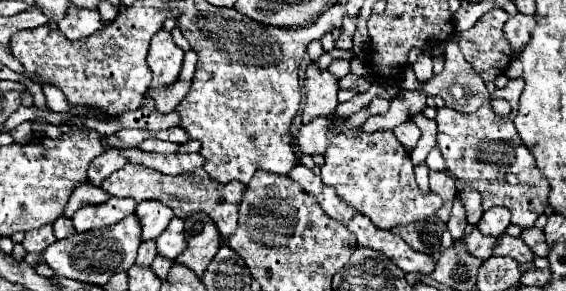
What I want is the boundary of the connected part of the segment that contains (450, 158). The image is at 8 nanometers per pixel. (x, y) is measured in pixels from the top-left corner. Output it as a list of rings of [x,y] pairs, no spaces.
[[[516,78],[516,80],[508,80],[504,88],[496,89],[492,94],[492,100],[508,100],[514,106],[510,116],[506,118],[500,118],[492,112],[489,100],[470,114],[462,114],[446,106],[438,108],[434,120],[438,124],[436,148],[446,160],[448,172],[454,178],[464,180],[468,186],[476,188],[482,194],[484,210],[492,206],[506,206],[512,212],[512,224],[518,224],[522,228],[532,228],[536,218],[548,206],[550,186],[542,176],[542,172],[536,168],[532,154],[526,150],[512,124],[512,118],[516,116],[518,110],[518,98],[522,94],[522,88],[524,88],[524,80]]]

